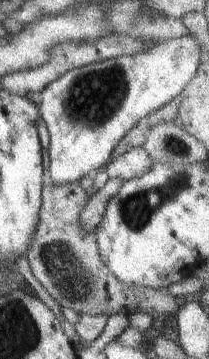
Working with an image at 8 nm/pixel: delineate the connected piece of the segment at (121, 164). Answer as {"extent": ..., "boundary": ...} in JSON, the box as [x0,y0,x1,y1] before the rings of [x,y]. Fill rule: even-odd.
{"extent":[105,146,153,181],"boundary":[[[142,146],[126,151],[118,158],[110,160],[105,171],[109,178],[124,178],[128,181],[146,174],[148,170],[152,170],[153,163],[150,155]]]}

